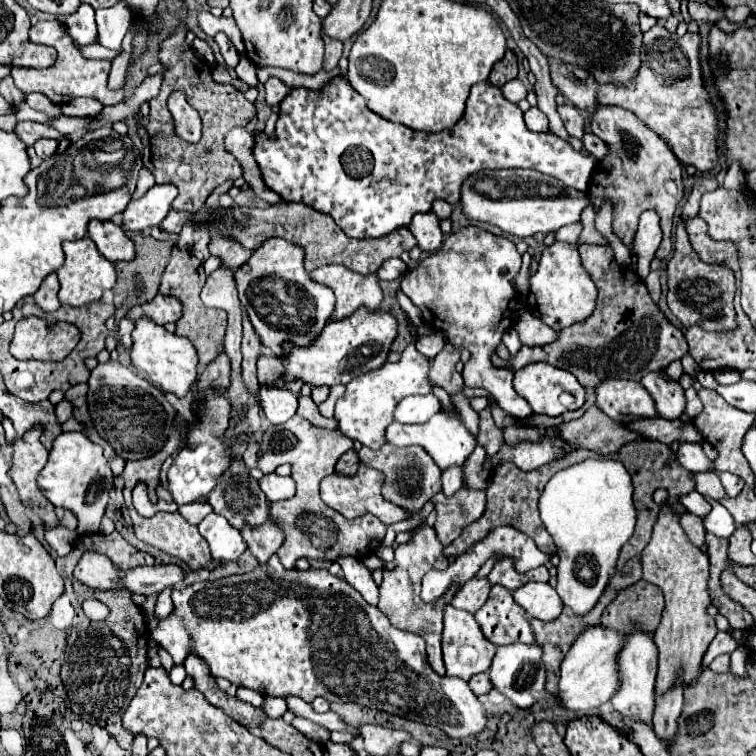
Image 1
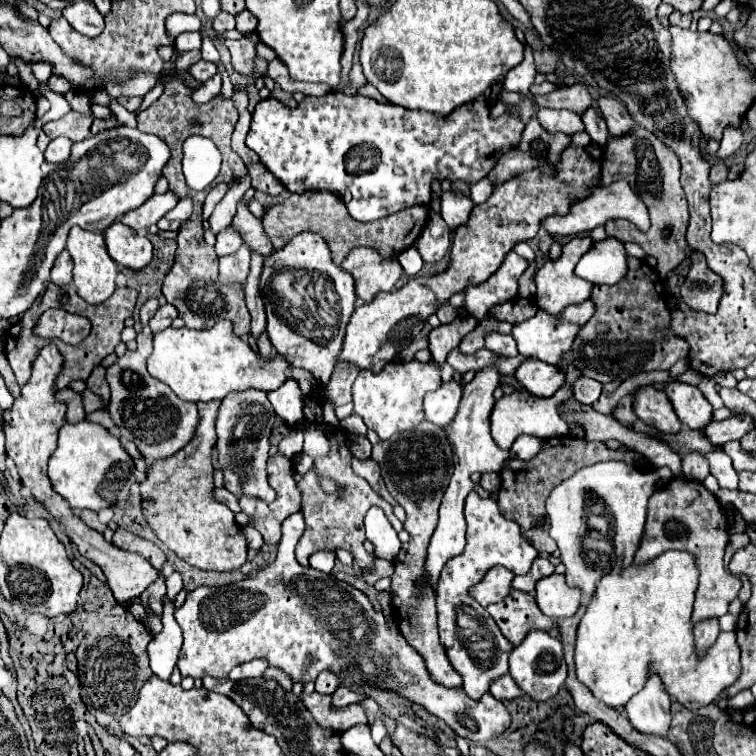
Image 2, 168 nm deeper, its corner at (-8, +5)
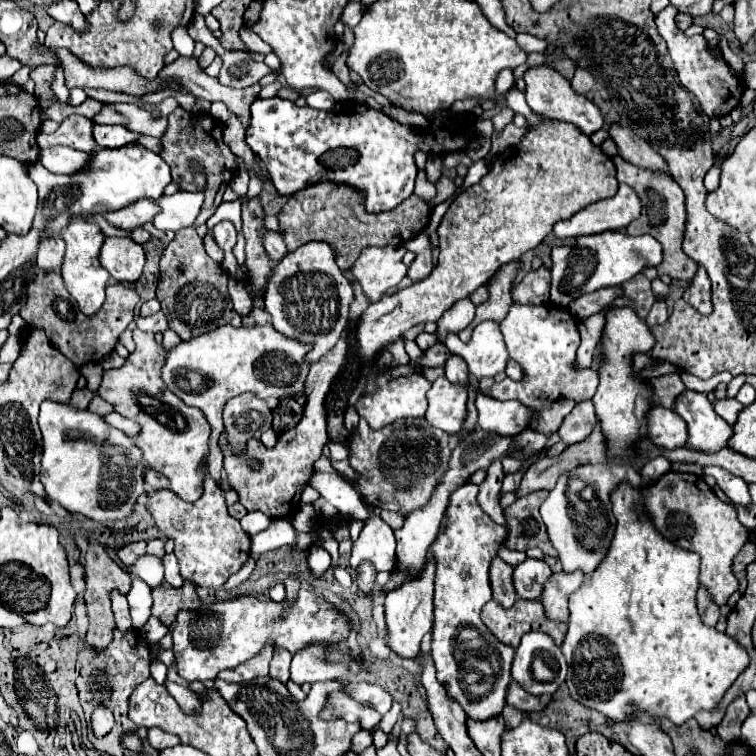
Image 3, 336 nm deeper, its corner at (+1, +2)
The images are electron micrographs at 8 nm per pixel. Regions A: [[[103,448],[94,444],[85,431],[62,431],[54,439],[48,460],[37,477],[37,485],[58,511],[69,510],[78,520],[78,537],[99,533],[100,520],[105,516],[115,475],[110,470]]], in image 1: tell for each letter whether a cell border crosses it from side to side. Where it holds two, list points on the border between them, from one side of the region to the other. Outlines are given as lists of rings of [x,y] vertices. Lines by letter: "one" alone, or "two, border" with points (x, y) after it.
A: one

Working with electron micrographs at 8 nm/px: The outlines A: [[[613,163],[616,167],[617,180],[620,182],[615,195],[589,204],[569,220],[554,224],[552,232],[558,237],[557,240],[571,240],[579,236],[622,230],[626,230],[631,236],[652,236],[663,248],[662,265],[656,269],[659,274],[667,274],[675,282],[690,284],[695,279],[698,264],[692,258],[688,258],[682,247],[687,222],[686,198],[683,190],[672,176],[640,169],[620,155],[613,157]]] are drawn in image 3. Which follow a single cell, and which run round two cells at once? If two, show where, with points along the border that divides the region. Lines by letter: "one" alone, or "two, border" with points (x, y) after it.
A: two, border (620, 183), (626, 183), (638, 196), (641, 203), (640, 215), (624, 229)

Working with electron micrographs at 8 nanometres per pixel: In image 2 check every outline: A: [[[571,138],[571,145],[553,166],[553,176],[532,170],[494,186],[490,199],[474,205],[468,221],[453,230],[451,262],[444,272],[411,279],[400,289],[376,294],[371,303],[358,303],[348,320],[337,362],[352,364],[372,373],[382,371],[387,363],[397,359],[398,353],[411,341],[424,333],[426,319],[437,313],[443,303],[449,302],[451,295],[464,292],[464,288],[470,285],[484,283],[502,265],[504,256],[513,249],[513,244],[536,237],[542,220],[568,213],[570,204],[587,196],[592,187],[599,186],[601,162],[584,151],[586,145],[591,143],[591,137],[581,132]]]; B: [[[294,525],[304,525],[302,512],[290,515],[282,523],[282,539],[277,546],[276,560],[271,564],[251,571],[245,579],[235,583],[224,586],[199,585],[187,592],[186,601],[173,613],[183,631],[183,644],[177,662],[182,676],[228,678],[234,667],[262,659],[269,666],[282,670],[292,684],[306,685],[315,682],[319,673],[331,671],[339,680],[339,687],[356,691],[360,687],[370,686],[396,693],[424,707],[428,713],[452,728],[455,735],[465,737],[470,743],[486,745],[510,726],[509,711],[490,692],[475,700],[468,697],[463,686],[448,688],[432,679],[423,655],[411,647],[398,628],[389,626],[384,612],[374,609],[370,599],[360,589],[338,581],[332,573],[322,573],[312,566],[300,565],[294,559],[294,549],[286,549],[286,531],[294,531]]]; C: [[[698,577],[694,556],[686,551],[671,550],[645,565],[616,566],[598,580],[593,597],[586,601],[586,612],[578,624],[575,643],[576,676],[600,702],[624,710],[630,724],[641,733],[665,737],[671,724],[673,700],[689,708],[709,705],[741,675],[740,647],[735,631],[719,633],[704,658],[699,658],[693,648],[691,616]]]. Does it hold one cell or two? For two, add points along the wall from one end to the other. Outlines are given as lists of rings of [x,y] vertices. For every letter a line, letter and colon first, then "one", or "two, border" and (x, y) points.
A: one
B: one
C: two, border (672, 700), (665, 691), (661, 679), (654, 672), (621, 708)

